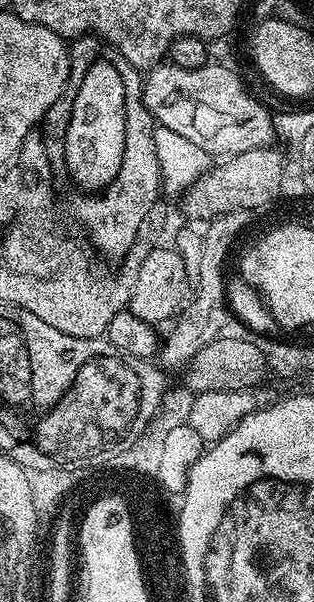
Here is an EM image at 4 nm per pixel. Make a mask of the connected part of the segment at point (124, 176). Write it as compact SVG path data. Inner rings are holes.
M119 58L117 62L121 72L121 84L125 84L125 156L121 160L121 172L102 191L103 202L99 202L99 214L91 214L91 226L95 232L89 236L96 251L119 258L134 242L140 241L139 229L149 216L149 208L161 198L161 179L153 115L143 103L144 75L129 60Z

